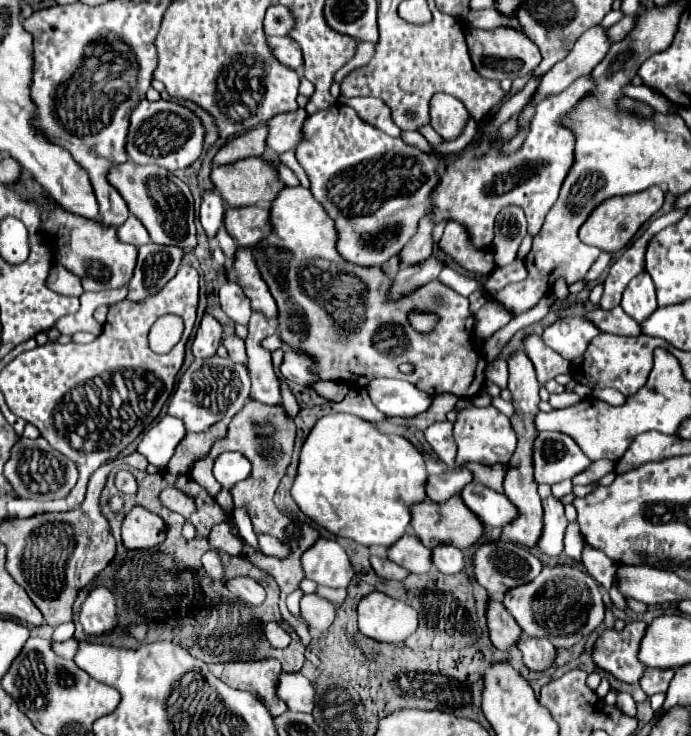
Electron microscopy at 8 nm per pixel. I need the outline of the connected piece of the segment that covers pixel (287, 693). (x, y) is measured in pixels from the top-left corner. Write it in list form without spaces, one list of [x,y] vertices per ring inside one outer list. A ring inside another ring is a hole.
[[[301,672],[281,674],[277,694],[293,712],[311,714],[315,708],[315,688]]]

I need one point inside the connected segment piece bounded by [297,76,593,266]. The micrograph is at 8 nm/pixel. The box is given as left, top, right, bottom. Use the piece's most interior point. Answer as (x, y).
(376, 188)

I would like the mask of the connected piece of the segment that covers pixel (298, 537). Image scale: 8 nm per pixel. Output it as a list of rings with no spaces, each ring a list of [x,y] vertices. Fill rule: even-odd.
[[[249,400],[245,404],[245,408],[231,420],[229,436],[225,436],[223,440],[217,440],[217,444],[211,448],[211,452],[201,462],[195,462],[191,478],[199,486],[203,486],[211,496],[217,496],[219,490],[221,490],[221,484],[213,476],[213,462],[215,462],[217,454],[227,452],[227,450],[239,450],[241,454],[245,454],[251,460],[253,472],[249,476],[249,480],[243,480],[243,482],[239,482],[239,484],[235,484],[231,488],[233,502],[235,504],[245,504],[245,508],[249,512],[249,518],[251,518],[251,524],[253,524],[253,530],[257,534],[271,534],[271,536],[279,538],[281,542],[287,542],[291,546],[291,556],[287,560],[279,560],[279,558],[273,558],[273,556],[265,556],[265,554],[253,552],[247,546],[245,546],[245,556],[257,568],[261,568],[261,570],[273,576],[280,588],[279,608],[282,620],[293,626],[293,630],[299,634],[303,644],[309,644],[311,642],[309,628],[307,628],[300,616],[296,618],[288,611],[286,599],[295,588],[299,588],[299,582],[305,578],[305,572],[303,572],[303,566],[301,566],[301,554],[317,542],[319,532],[309,522],[299,522],[299,520],[293,520],[293,518],[281,514],[279,508],[273,502],[275,490],[277,490],[277,486],[279,486],[281,478],[285,476],[285,470],[287,470],[287,466],[291,462],[293,446],[295,446],[295,422],[285,414],[283,404],[279,404],[279,406],[265,406],[265,404]]]

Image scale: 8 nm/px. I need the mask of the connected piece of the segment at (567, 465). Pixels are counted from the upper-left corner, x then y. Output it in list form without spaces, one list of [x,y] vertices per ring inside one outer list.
[[[539,432],[533,442],[533,468],[535,482],[555,484],[589,466],[589,458],[573,442],[573,438],[561,432]]]

